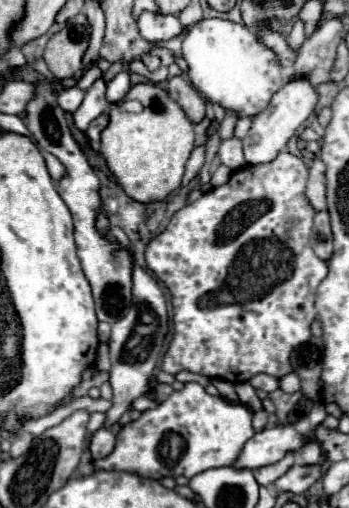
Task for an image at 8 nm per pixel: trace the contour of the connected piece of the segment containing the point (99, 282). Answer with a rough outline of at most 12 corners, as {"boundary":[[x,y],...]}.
{"boundary":[[36,82],[26,126],[66,168],[56,190],[100,322],[132,300],[134,256],[96,228],[100,180],[50,84]]}

